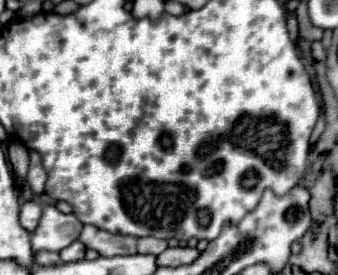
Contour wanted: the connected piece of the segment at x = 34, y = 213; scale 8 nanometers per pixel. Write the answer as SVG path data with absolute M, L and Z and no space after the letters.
M26 201L20 209L20 225L28 233L34 233L34 229L38 227L40 215L42 215L42 205L38 201Z

